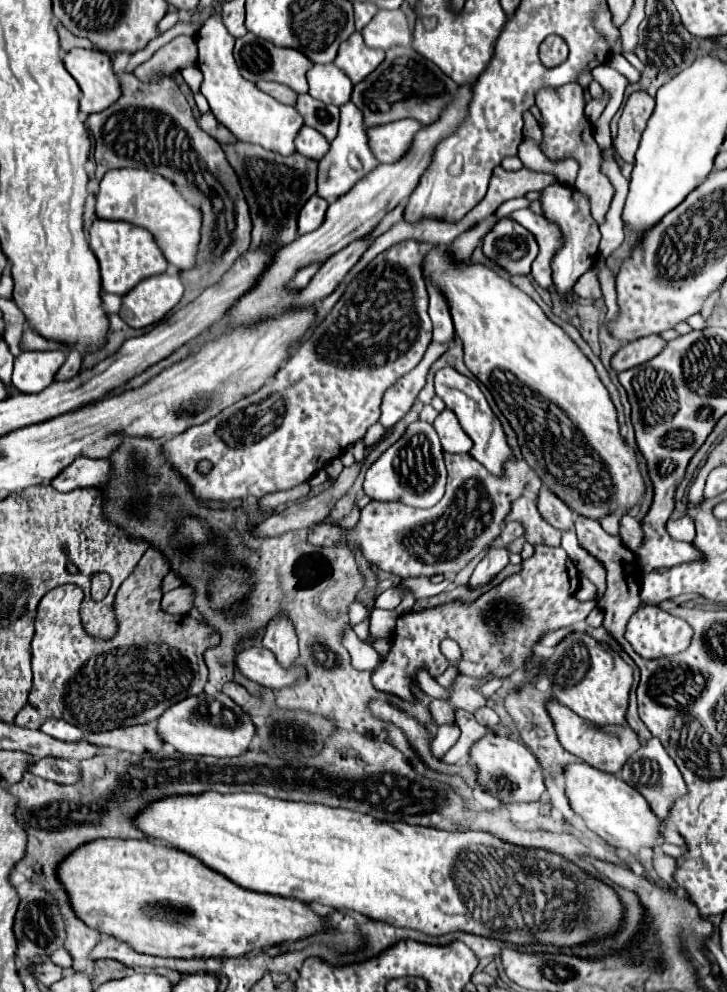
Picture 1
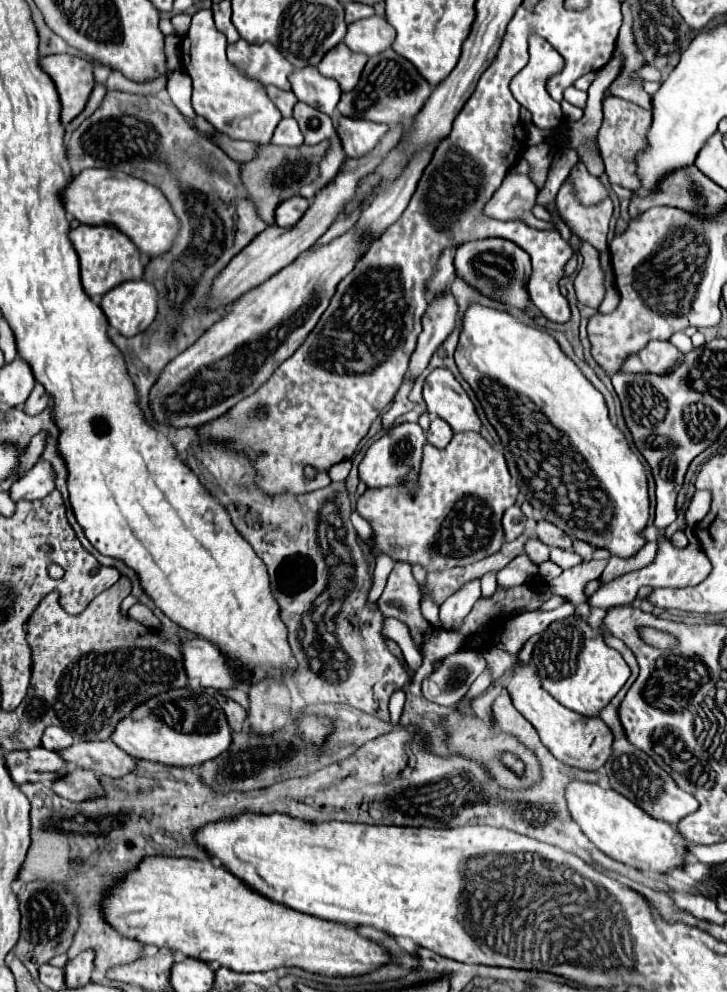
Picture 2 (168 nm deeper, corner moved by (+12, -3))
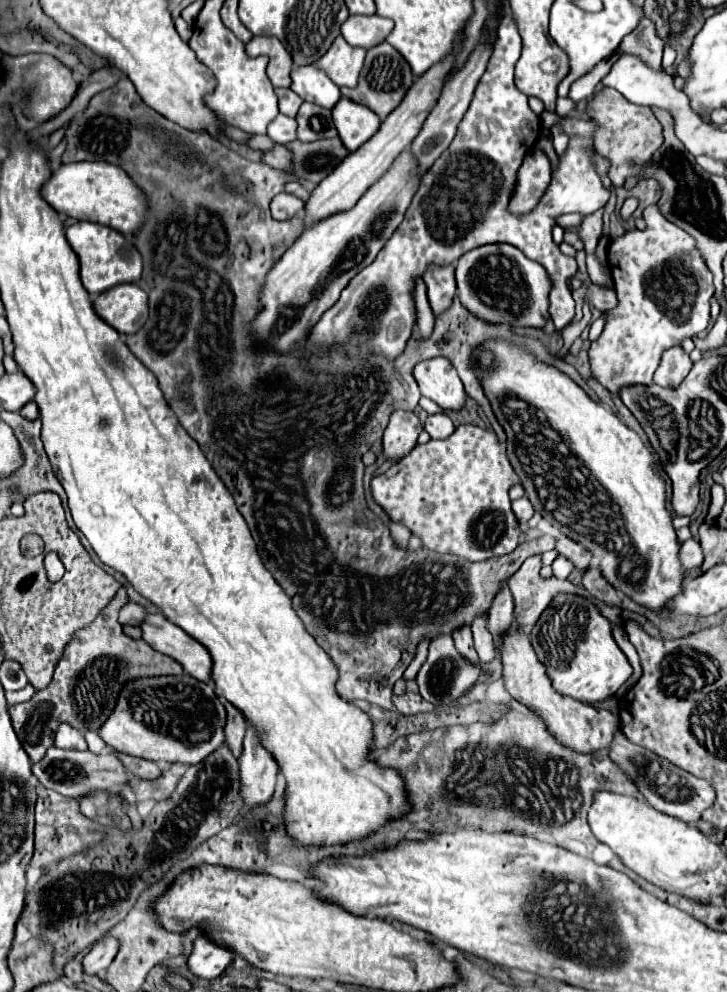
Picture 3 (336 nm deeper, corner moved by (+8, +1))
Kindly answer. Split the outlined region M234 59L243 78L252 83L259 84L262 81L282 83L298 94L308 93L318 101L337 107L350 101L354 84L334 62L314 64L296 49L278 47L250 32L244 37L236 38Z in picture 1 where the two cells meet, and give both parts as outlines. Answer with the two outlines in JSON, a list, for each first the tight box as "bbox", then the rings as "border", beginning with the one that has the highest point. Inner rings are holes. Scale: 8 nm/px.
[{"bbox":[234,32,314,94],"border":[[[248,32],[244,37],[236,38],[234,59],[243,78],[252,81],[252,83],[272,81],[282,83],[298,94],[308,93],[309,84],[306,73],[313,67],[314,63],[296,49],[278,47],[278,45]]]},{"bbox":[306,62,354,107],"border":[[[334,62],[313,64],[306,73],[306,79],[309,84],[308,95],[318,101],[337,107],[350,101],[354,84]]]}]

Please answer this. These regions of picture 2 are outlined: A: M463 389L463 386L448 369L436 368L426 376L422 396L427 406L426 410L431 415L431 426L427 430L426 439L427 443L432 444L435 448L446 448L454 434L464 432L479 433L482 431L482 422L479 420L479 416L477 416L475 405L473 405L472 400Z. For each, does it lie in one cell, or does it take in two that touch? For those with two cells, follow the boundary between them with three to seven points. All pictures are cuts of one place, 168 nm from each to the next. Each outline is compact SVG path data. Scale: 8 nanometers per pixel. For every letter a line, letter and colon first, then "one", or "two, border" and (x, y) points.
A: two, border (431, 416), (440, 417), (454, 433)

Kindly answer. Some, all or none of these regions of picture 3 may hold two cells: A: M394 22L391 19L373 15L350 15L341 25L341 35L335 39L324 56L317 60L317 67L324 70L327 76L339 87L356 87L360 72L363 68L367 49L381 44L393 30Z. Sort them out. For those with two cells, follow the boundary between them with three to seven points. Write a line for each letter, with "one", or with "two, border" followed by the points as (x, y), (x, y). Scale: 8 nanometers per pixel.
A: two, border (341, 34), (351, 45), (366, 49)

